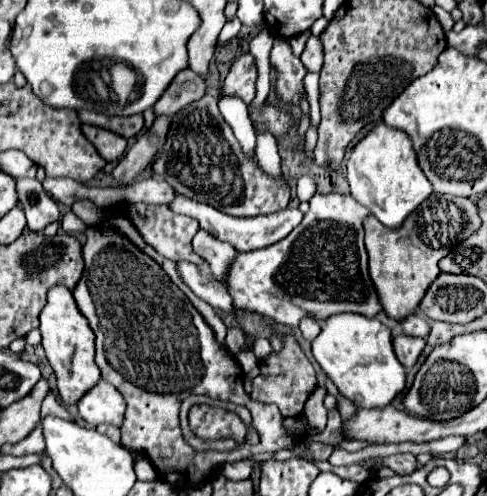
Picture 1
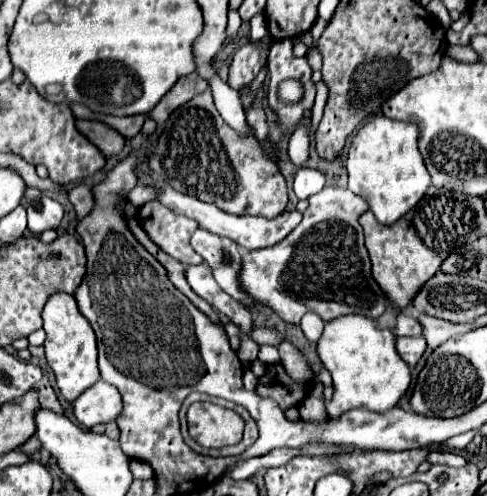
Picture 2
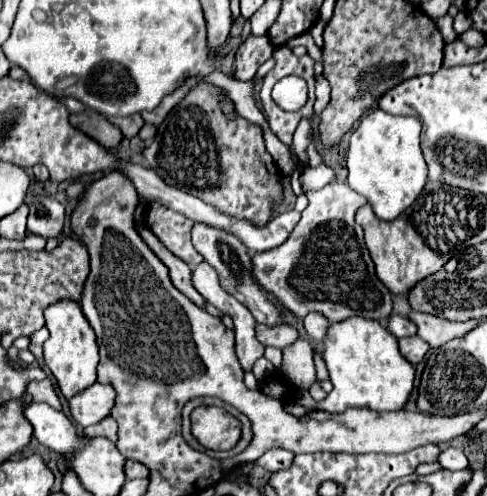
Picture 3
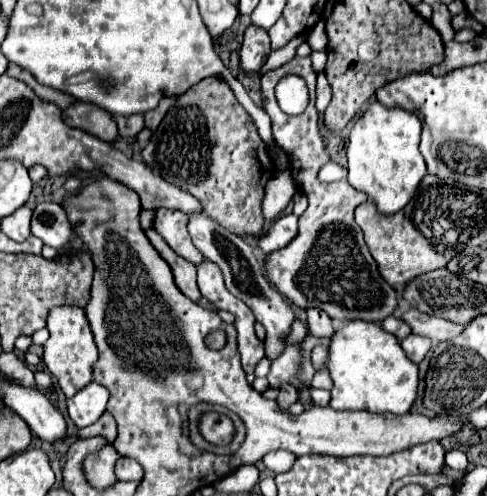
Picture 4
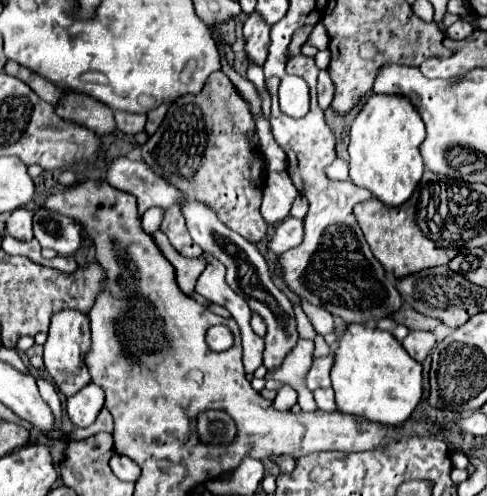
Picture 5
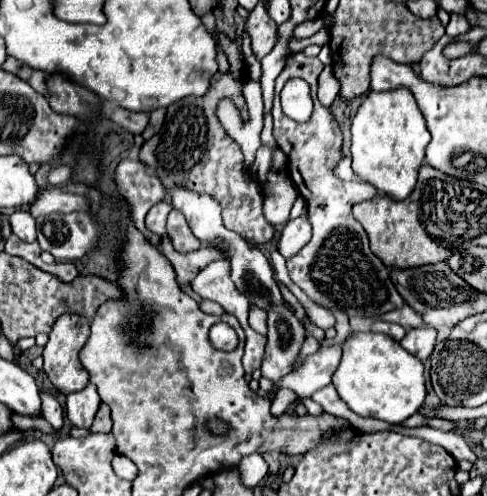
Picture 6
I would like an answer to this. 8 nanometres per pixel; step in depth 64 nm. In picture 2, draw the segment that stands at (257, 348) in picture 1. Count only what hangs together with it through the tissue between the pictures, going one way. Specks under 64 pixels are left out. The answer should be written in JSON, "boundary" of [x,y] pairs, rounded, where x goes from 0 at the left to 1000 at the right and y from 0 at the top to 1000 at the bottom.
{"boundary":[[[536,696],[530,710],[530,724],[546,734],[575,730],[575,716],[569,700]]]}

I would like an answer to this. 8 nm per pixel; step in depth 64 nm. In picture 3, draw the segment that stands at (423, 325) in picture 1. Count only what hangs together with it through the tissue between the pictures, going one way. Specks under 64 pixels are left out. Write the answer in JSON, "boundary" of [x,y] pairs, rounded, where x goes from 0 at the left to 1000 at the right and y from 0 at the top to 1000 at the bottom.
{"boundary":[[[805,633],[801,645],[797,645],[797,665],[813,681],[854,677],[854,653],[846,653],[846,645],[838,645],[838,637],[813,637],[813,633]]]}

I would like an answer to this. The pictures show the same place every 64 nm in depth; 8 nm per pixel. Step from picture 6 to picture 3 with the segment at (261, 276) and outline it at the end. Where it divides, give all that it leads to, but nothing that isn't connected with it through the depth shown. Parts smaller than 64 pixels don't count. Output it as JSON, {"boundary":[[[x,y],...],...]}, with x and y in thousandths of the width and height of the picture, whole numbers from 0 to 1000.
{"boundary":[[[398,452],[398,460],[394,460],[394,492],[419,516],[419,524],[427,532],[435,532],[435,540],[444,540],[456,581],[468,593],[476,593],[489,609],[497,609],[517,629],[517,637],[526,641],[526,649],[538,649],[538,653],[550,653],[550,657],[575,653],[583,629],[579,629],[575,617],[567,617],[554,605],[554,597],[546,589],[534,589],[534,581],[526,581],[526,569],[517,569],[513,516],[505,508],[505,500],[493,492],[493,484],[485,484],[476,472],[427,460],[419,452]]]}

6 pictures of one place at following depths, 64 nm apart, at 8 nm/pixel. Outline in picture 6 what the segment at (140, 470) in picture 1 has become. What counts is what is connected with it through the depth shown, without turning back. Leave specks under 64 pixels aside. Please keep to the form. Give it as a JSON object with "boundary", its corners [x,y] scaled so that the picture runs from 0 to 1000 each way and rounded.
{"boundary":[[[238,915],[234,927],[230,927],[230,944],[238,952],[242,964],[255,964],[255,968],[275,968],[283,960],[283,944],[271,927],[255,923],[251,915]]]}

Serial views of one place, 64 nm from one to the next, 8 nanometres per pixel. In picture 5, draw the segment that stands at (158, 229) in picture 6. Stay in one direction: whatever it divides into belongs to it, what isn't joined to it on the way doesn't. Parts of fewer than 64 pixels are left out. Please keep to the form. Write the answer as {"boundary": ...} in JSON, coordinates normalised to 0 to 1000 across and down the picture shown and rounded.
{"boundary":[[[308,419],[308,423],[300,423],[290,438],[290,454],[296,460],[296,468],[304,468],[304,472],[312,472],[312,468],[320,468],[324,460],[329,460],[329,444],[333,444],[333,419]]]}

